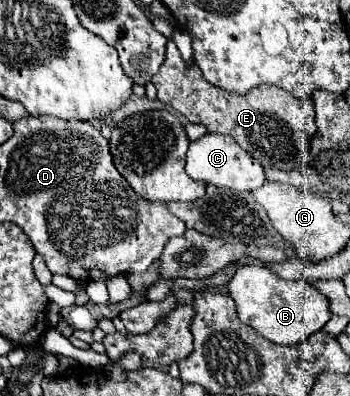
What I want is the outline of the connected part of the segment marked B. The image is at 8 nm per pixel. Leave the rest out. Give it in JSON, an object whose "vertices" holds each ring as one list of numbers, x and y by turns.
{"vertices":[[242,266,228,284,228,292,238,306,240,322,252,326,258,334,284,346,298,344,318,332,332,316,330,300,304,280,284,280,270,268]]}

